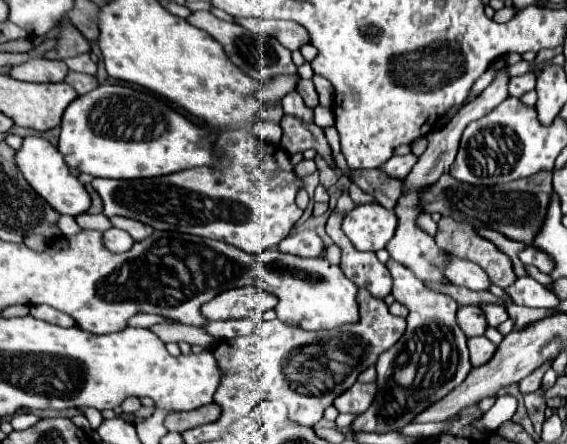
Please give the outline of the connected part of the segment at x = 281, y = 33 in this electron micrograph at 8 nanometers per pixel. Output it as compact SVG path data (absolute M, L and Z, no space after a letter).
M235 18L235 22L243 28L247 28L253 34L265 34L265 36L277 36L277 40L289 48L299 50L303 44L309 42L309 34L301 24L289 22L289 20L261 20L261 18Z

